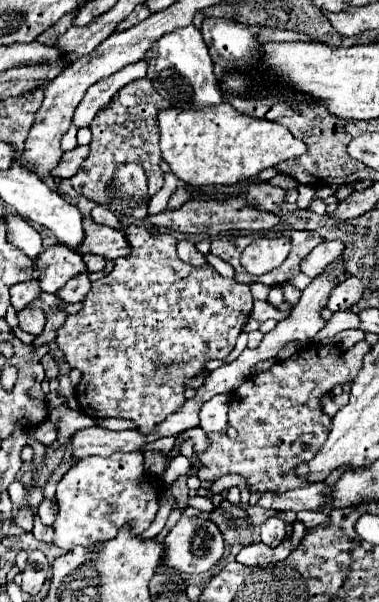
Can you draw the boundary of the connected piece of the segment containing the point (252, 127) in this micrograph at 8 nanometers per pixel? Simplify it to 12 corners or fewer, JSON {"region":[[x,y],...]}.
{"region":[[226,101],[162,109],[162,159],[188,185],[236,185],[306,153]]}

